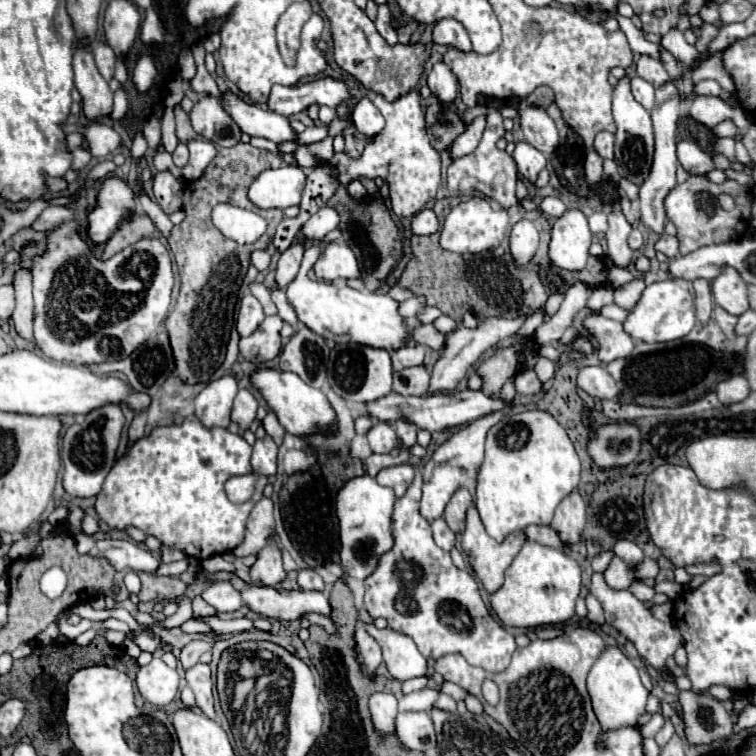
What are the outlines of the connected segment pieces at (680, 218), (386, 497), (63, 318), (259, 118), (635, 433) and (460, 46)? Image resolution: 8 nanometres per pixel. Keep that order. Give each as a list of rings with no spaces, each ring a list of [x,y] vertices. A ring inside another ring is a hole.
[[[689,176],[687,182],[677,184],[671,194],[665,198],[665,210],[669,220],[677,226],[677,238],[681,242],[681,254],[689,254],[701,246],[709,246],[709,244],[719,244],[719,242],[729,242],[733,238],[741,238],[749,226],[749,218],[751,218],[751,202],[753,202],[753,192],[741,184],[737,184],[735,180],[725,180],[723,184],[713,184],[709,182],[705,176]],[[721,192],[727,192],[735,198],[737,206],[731,212],[725,212],[719,202],[717,196]]]
[[[363,474],[359,478],[349,480],[337,494],[337,518],[339,518],[339,538],[341,538],[341,564],[345,566],[345,574],[355,576],[359,580],[365,580],[379,562],[379,556],[387,550],[391,550],[393,546],[393,538],[391,538],[391,512],[393,512],[393,504],[395,504],[395,492],[387,486],[379,486],[377,480],[369,474]]]
[[[61,226],[49,236],[47,252],[35,258],[33,298],[35,322],[33,336],[43,356],[69,364],[103,364],[127,358],[143,344],[167,318],[175,278],[167,248],[157,238],[143,238],[107,262],[95,258],[89,242],[79,238],[77,226]]]
[[[225,92],[223,98],[225,110],[249,136],[263,136],[267,140],[273,140],[275,144],[297,140],[297,132],[285,116],[275,114],[271,110],[263,110],[255,104],[245,104],[231,92]]]
[[[605,424],[589,440],[589,454],[599,468],[627,466],[639,454],[639,430],[631,424]]]
[[[445,18],[445,20],[439,20],[435,24],[433,42],[457,48],[461,52],[471,52],[471,40],[469,40],[463,24],[453,20],[453,18]]]

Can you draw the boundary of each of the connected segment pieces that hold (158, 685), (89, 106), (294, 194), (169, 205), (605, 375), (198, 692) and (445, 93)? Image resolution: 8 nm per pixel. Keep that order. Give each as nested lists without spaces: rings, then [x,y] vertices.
[[[159,656],[137,672],[137,688],[145,702],[153,706],[167,706],[179,690],[179,674],[171,670]]]
[[[79,44],[73,54],[73,70],[75,70],[75,86],[83,98],[83,112],[89,120],[97,120],[99,116],[109,116],[113,108],[113,92],[109,84],[99,74],[91,44]]]
[[[281,166],[265,170],[249,188],[249,200],[259,208],[297,206],[305,188],[305,172],[299,166]]]
[[[159,172],[153,178],[153,192],[157,204],[167,212],[173,214],[183,208],[183,188],[177,178],[169,172]]]
[[[585,366],[579,370],[577,384],[581,390],[591,394],[593,398],[605,400],[605,398],[619,398],[621,390],[613,376],[605,370],[605,366]]]
[[[195,664],[193,668],[185,670],[185,680],[187,686],[193,690],[197,706],[205,716],[215,720],[215,710],[213,710],[213,682],[211,682],[211,670],[207,664]]]
[[[437,62],[427,76],[427,86],[439,102],[453,102],[457,98],[457,78],[445,62]]]

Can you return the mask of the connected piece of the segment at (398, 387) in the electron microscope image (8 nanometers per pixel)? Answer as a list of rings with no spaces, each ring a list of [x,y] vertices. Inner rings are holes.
[[[423,366],[405,368],[393,374],[393,390],[403,396],[425,396],[429,388],[429,372]]]

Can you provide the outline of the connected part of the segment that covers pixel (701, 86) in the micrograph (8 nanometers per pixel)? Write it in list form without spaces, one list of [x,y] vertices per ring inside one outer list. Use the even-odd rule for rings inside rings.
[[[703,80],[695,86],[695,94],[701,94],[701,96],[721,96],[721,86],[719,82],[715,80]]]

